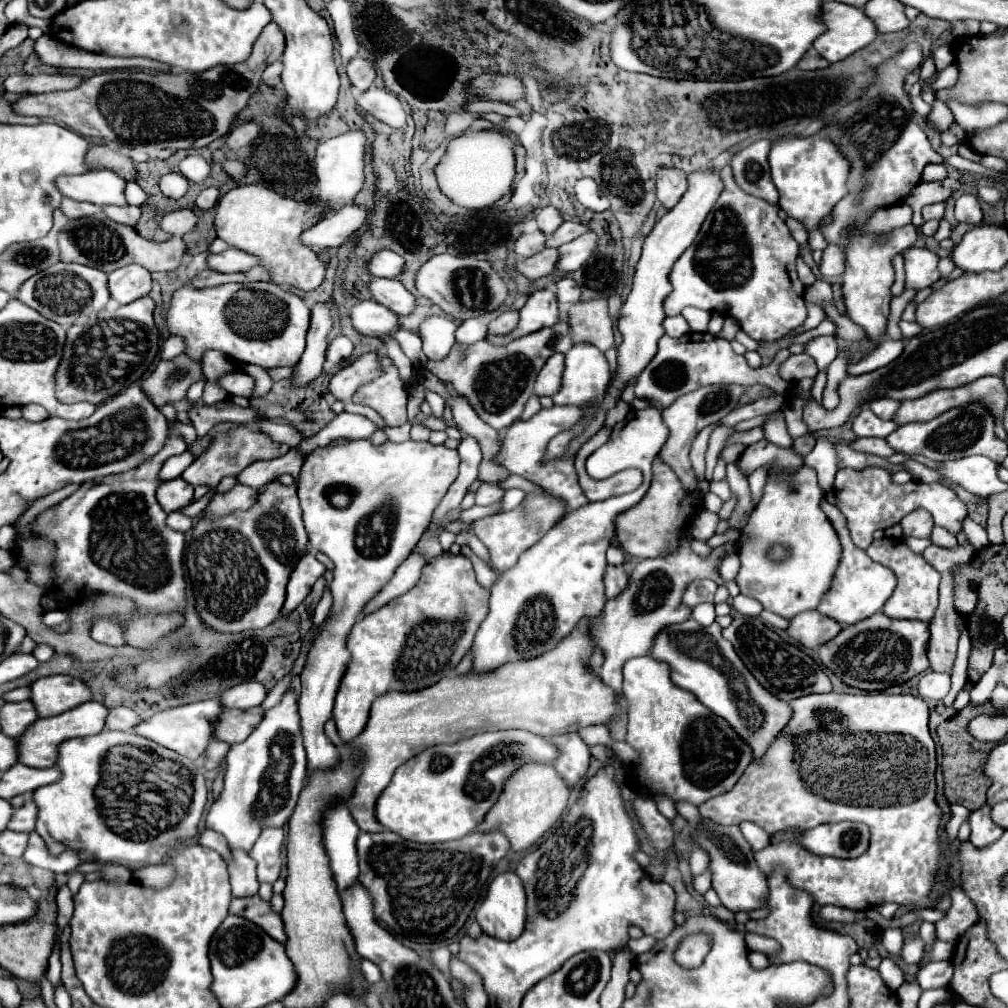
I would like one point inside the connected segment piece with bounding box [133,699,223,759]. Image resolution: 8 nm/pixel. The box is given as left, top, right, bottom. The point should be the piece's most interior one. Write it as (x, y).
(186, 729)

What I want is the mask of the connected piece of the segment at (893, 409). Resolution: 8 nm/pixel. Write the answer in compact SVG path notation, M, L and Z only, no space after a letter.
M879 399L879 401L871 401L869 403L869 407L871 407L871 411L877 415L877 417L881 417L881 419L893 419L893 415L897 413L897 409L899 409L899 401L893 401L893 399Z

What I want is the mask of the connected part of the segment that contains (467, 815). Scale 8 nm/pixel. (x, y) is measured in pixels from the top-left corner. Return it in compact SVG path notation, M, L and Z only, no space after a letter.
M507 729L507 731L475 735L475 737L467 737L465 741L467 743L433 745L423 753L419 753L417 757L409 759L405 765L401 765L395 771L389 787L377 799L375 815L379 823L389 831L401 835L403 839L417 841L417 843L443 843L443 841L461 839L485 819L489 809L497 803L499 793L503 793L503 785L519 767L527 763L553 765L555 757L559 757L559 751L545 737L527 733L523 729Z

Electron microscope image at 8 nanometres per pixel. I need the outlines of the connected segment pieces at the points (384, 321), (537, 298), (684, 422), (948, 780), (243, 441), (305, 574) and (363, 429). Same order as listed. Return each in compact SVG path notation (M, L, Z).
M359 301L357 305L353 305L349 319L353 329L367 337L385 337L393 335L399 329L397 315L375 301Z
M553 289L535 291L535 293L531 293L527 303L523 305L519 323L513 329L513 333L507 335L507 337L487 337L487 341L495 347L509 345L513 339L519 339L519 337L535 333L543 327L555 325L557 317L559 317L559 307L557 307L557 299L555 299Z
M707 385L707 387L703 387L703 389L695 389L695 391L687 393L687 395L679 397L673 405L669 405L669 407L661 413L665 425L669 427L671 433L669 433L667 443L665 443L663 449L661 449L659 457L663 457L663 461L675 469L675 473L679 475L679 479L681 479L681 483L685 485L687 491L697 487L697 479L695 479L695 473L693 473L691 461L689 461L691 441L695 439L695 435L697 435L703 427L707 427L707 425L711 425L711 423L717 423L721 417L725 417L729 411L733 411L733 409L739 405L739 401L743 399L745 391L747 391L747 387L743 387L743 385Z
M991 701L983 703L983 705L965 705L955 717L951 717L949 721L943 721L937 727L937 735L943 747L943 779L945 779L945 797L949 799L949 803L957 803L967 807L969 811L979 809L985 803L985 793L991 787L991 779L985 777L985 763L989 757L989 751L993 749L993 743L981 743L975 737L969 735L967 731L967 723L983 711L991 711Z
M235 427L227 433L221 433L213 439L213 443L209 445L209 449L205 453L201 453L183 473L181 473L181 479L185 479L187 483L191 483L193 487L197 485L207 485L207 487L215 487L221 477L225 475L239 475L247 465L251 465L253 461L263 461L263 459L275 459L275 457L281 457L289 451L291 447L285 445L285 443L277 443L273 439L267 439L265 433L257 433L257 431L251 431L247 427Z
M307 551L301 557L301 561L299 561L297 569L293 571L289 585L287 585L287 599L285 599L285 605L281 609L283 619L287 619L289 613L293 613L305 601L305 597L311 591L311 585L325 573L325 569L327 567L323 563L319 563L315 559L315 555L311 555L311 551Z
M341 413L337 415L327 427L323 427L317 435L305 439L299 447L307 455L311 453L317 445L327 445L333 439L367 439L375 431L375 425L363 417L363 415L353 415L353 413Z

